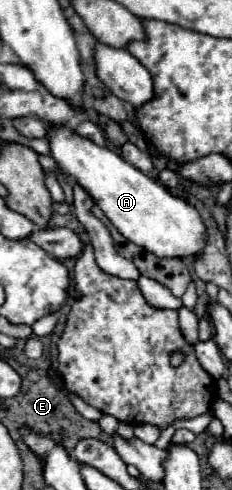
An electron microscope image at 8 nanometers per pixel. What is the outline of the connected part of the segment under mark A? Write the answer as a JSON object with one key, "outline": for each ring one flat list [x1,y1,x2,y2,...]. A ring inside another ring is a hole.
{"outline":[[53,126,51,156,61,170,77,180,113,222,113,226,139,248,155,254,157,258,199,258,207,246,207,226,201,214,183,198,169,194,169,190,125,162,111,148,97,146,87,138,73,134,67,126]]}

